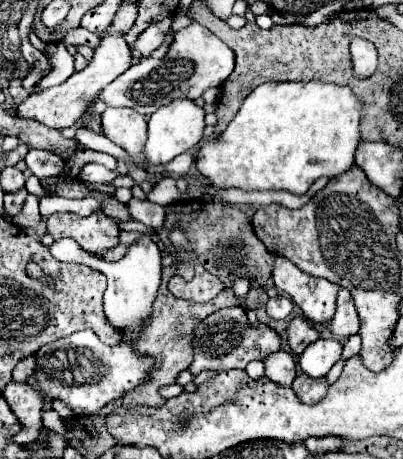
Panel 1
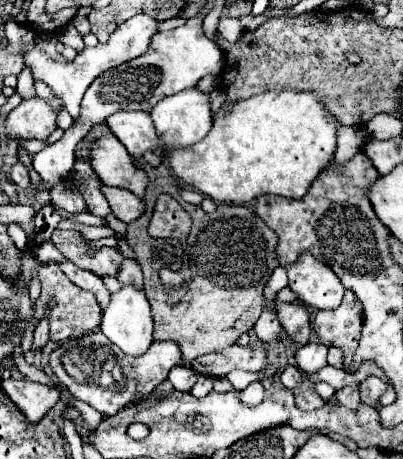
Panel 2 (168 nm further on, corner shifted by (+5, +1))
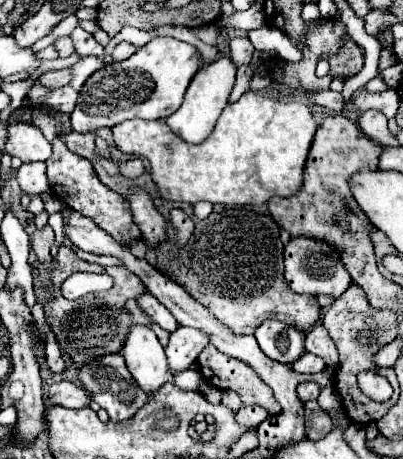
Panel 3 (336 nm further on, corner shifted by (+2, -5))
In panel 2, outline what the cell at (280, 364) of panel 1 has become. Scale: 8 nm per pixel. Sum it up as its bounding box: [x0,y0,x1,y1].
[279,366,303,390]

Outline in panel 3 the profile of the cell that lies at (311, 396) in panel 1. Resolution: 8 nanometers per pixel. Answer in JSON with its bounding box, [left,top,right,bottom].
[304,400,332,440]

